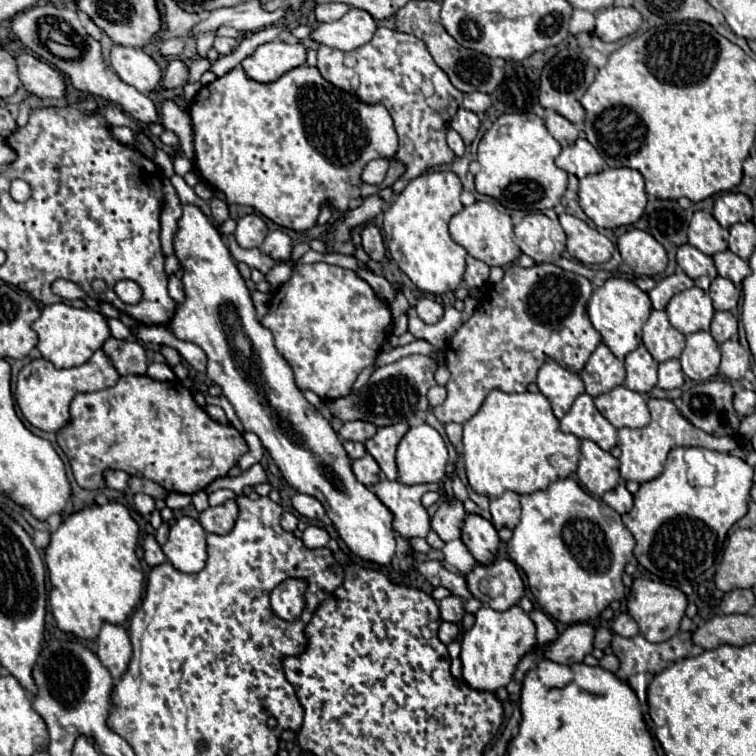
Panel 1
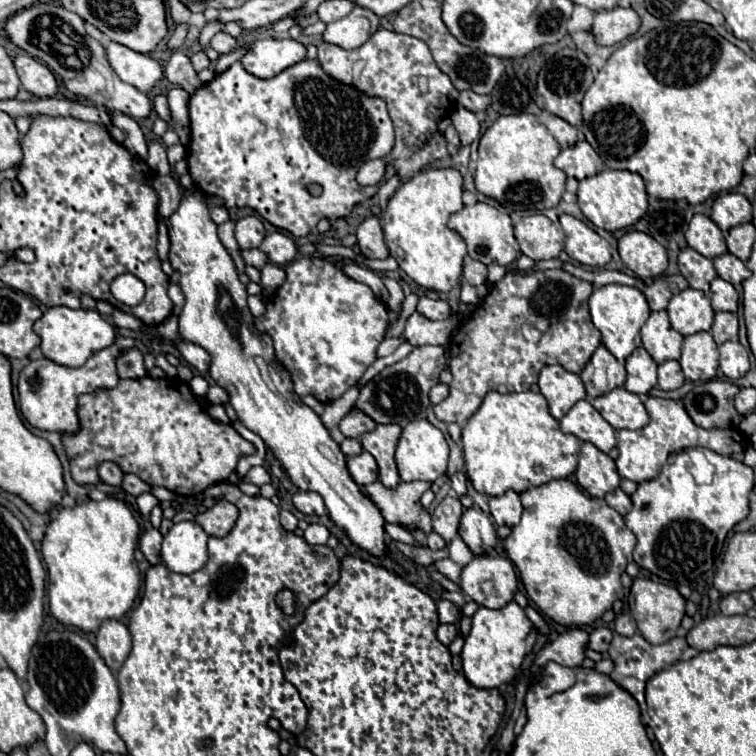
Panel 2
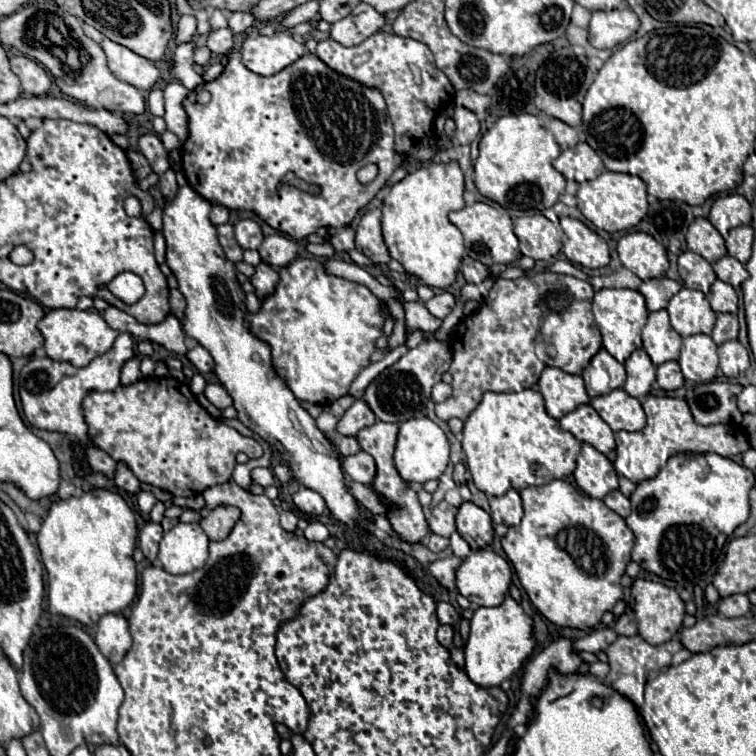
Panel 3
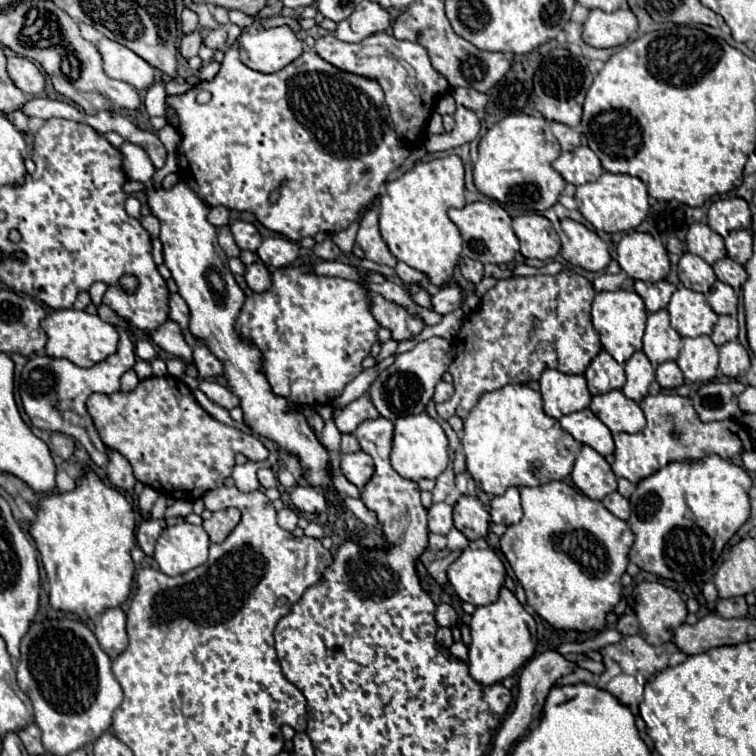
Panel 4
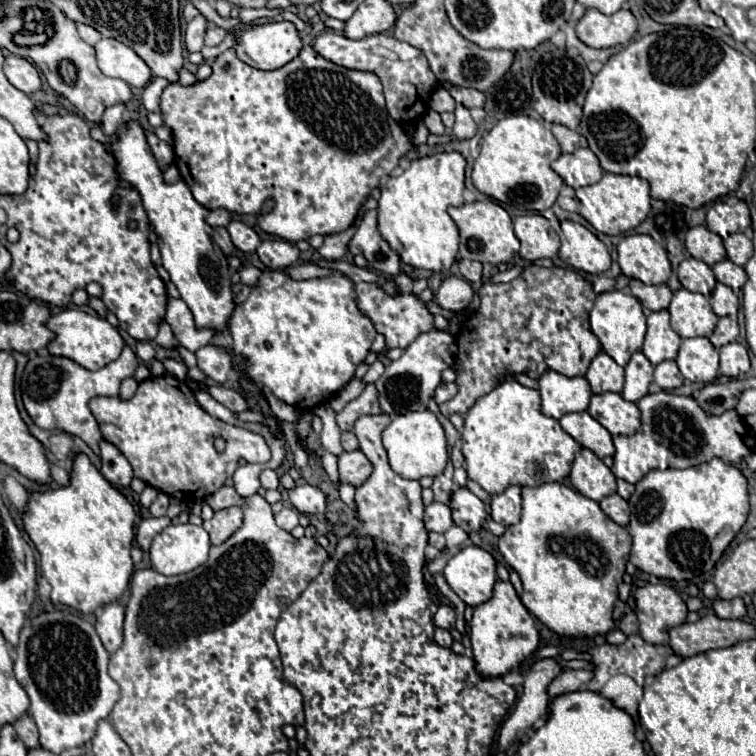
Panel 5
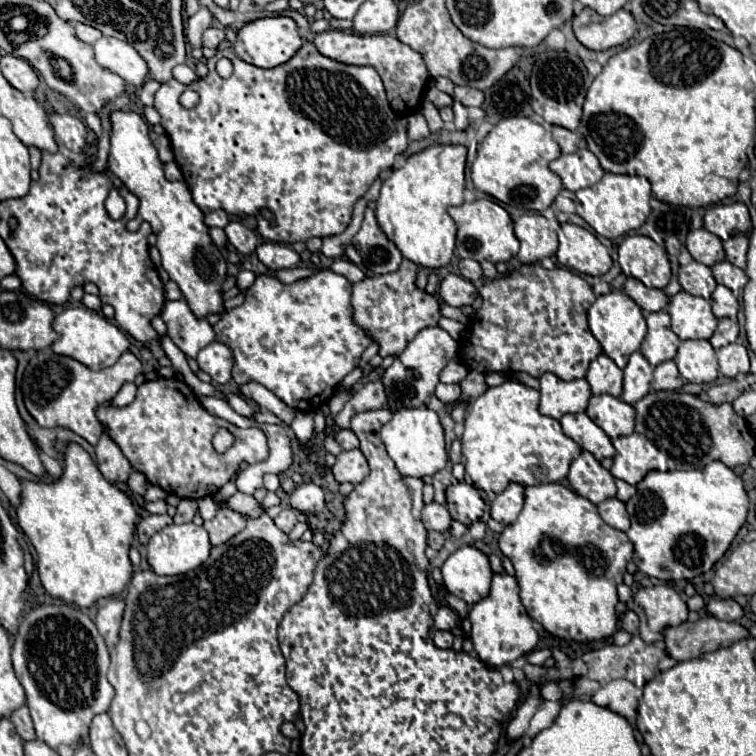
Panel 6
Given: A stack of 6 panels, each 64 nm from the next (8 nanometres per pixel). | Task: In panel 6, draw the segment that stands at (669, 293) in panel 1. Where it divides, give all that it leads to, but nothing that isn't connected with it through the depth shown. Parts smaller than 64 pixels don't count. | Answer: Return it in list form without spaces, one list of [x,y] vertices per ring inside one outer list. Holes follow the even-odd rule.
[[[628,278],[624,284],[624,292],[646,312],[658,312],[668,306],[668,296],[660,288],[648,288],[636,278]]]

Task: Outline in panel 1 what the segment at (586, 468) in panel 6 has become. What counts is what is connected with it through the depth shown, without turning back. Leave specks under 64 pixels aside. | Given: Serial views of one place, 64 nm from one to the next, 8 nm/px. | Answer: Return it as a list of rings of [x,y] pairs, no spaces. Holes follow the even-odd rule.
[[[582,440],[582,458],[576,474],[590,494],[602,496],[604,492],[616,488],[620,482],[618,466],[620,462],[610,452],[602,450],[592,440]]]

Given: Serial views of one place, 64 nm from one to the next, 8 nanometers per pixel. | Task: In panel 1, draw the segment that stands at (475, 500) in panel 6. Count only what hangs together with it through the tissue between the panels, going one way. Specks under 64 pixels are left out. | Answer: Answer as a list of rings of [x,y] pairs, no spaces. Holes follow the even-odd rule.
[[[468,514],[462,528],[462,542],[478,564],[492,564],[492,560],[496,560],[500,538],[492,522],[484,520],[482,516]]]

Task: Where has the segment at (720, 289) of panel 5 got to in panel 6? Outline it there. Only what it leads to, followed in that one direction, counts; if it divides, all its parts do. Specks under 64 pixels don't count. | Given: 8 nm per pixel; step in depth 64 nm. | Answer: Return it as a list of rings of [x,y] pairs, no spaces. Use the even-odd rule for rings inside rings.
[[[718,284],[716,290],[712,292],[710,304],[712,304],[712,312],[714,312],[716,318],[732,318],[732,320],[736,320],[738,300],[736,300],[736,296],[732,294],[730,288]]]

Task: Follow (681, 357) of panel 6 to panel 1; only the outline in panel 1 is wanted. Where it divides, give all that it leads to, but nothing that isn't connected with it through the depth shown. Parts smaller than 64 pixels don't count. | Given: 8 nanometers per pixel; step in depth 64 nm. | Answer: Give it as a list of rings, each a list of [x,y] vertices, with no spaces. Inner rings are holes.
[[[710,332],[686,334],[686,348],[680,356],[682,370],[694,382],[704,382],[718,372],[720,348]]]

